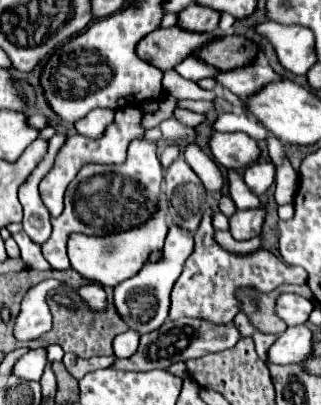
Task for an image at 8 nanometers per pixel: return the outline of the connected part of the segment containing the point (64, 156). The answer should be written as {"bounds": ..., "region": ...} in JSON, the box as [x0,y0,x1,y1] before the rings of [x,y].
{"bounds":[40,106,144,216],"region":[[[136,106],[118,108],[114,122],[108,126],[108,130],[106,130],[106,134],[104,134],[102,138],[92,140],[92,138],[86,138],[86,136],[80,136],[80,134],[68,138],[68,142],[64,144],[64,148],[62,148],[62,150],[58,152],[58,156],[56,156],[54,168],[52,168],[52,170],[46,174],[46,178],[40,182],[42,200],[44,200],[44,204],[46,204],[46,208],[50,210],[52,216],[60,216],[60,214],[62,214],[64,192],[66,192],[68,184],[76,178],[78,170],[80,170],[84,164],[90,164],[90,162],[122,164],[122,162],[126,160],[126,148],[128,148],[128,144],[144,134],[142,118],[144,118],[144,110],[142,110],[142,108],[136,108]]]}

